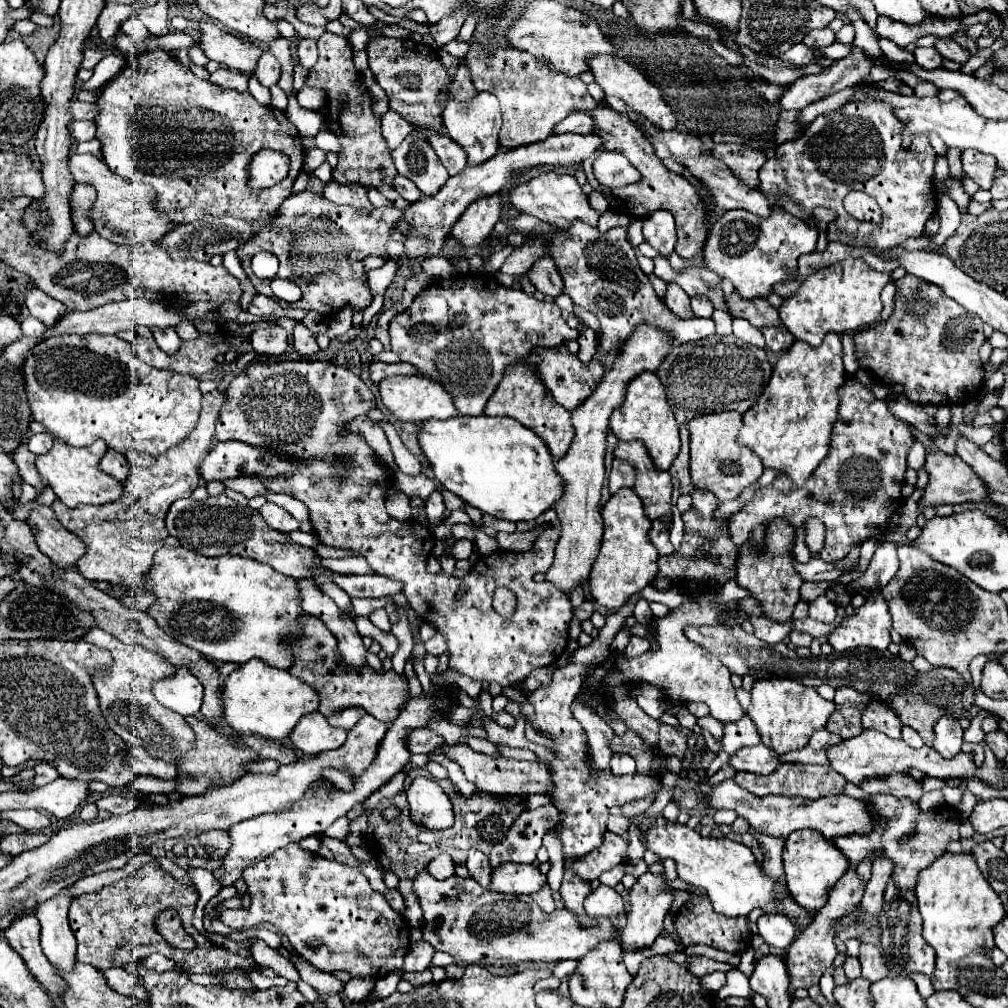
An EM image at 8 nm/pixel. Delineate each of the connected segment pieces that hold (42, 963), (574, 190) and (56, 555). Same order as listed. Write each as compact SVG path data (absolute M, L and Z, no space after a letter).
M22 913L20 917L16 917L2 931L2 935L8 939L10 947L14 947L22 955L28 969L34 971L34 975L38 977L40 985L48 993L54 993L54 1001L58 1001L58 981L62 981L62 979L54 977L54 967L42 953L42 947L38 941L40 939L40 923L34 917L34 913Z
M556 171L540 173L538 177L522 183L522 185L516 185L514 189L510 189L508 197L510 197L510 203L512 203L514 207L518 207L522 213L534 215L534 217L538 217L540 221L550 223L552 227L570 225L572 219L586 221L586 223L592 225L592 227L596 227L596 223L598 223L598 213L590 209L588 199L586 199L586 195L582 193L580 185L578 185L576 179L574 179L572 175L568 175L568 173L556 173Z
M28 501L30 515L26 519L28 525L36 527L34 537L36 543L40 547L40 551L48 557L52 557L52 561L58 567L72 567L76 565L78 557L84 553L82 543L78 541L78 537L72 537L72 533L68 533L54 517L54 511L46 505L40 505L36 501Z

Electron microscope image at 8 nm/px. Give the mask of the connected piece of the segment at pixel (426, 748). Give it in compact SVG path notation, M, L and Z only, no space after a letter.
M414 729L406 741L410 753L432 753L442 743L444 743L444 739L438 737L436 733L432 733L430 729Z

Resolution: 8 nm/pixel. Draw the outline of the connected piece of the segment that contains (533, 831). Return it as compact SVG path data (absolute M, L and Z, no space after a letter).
M542 805L538 809L524 809L524 813L512 823L506 839L494 845L490 853L490 865L500 863L532 863L536 851L542 847L542 837L556 825L558 811L554 805Z

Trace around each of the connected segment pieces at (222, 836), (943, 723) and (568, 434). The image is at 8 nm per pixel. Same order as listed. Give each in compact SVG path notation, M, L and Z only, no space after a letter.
M206 831L204 835L198 837L200 845L206 849L206 847L214 847L216 851L208 855L210 861L218 861L222 859L222 853L226 853L226 847L228 847L228 833L226 831Z
M940 717L938 723L934 725L934 733L936 733L936 739L934 739L934 749L950 759L954 755L960 753L962 749L962 743L964 743L964 729L960 727L960 723L952 717Z
M530 357L512 363L506 367L504 377L498 385L498 389L494 391L494 395L490 397L486 409L486 415L508 415L518 419L524 427L536 431L548 445L548 449L552 451L552 455L558 459L566 453L566 449L570 447L572 439L574 439L574 427L570 421L570 411L564 409L562 405L558 405L554 401L554 397L548 393L548 389L544 387L540 373L538 373L538 365L530 361Z

